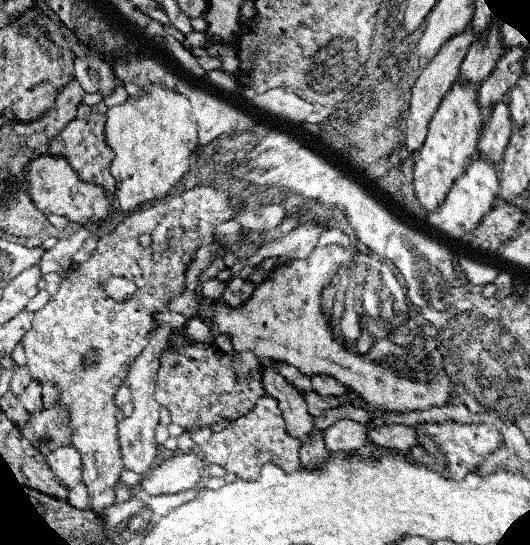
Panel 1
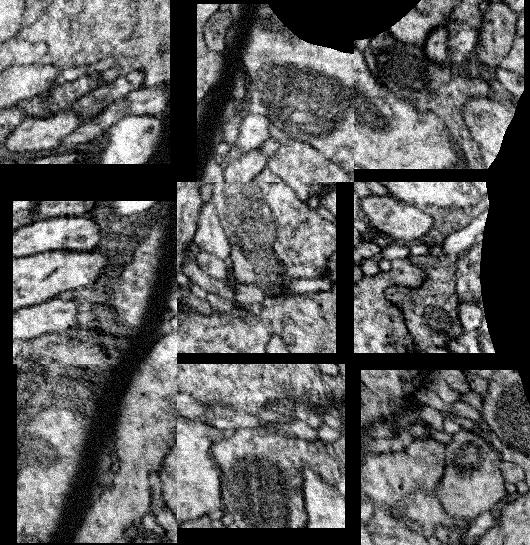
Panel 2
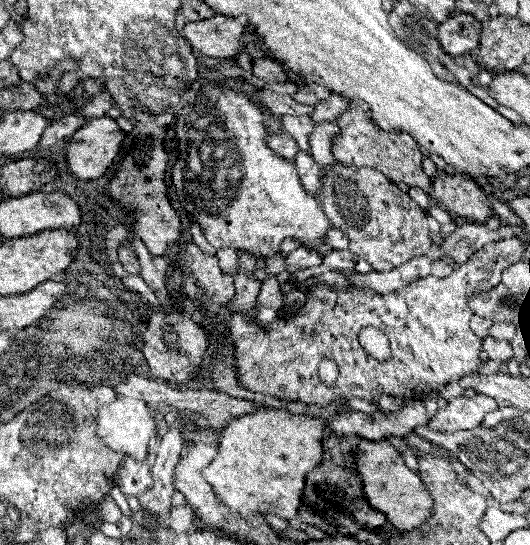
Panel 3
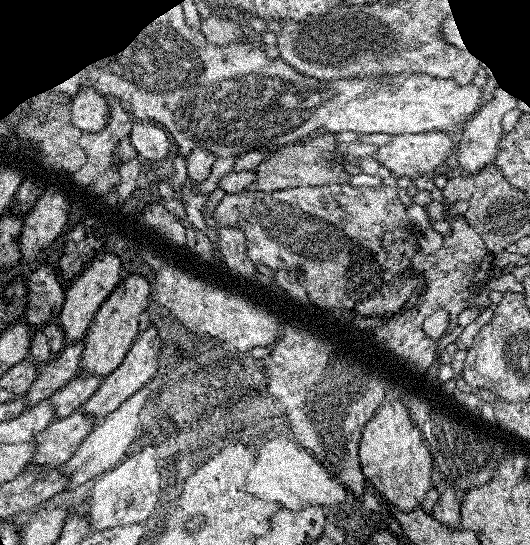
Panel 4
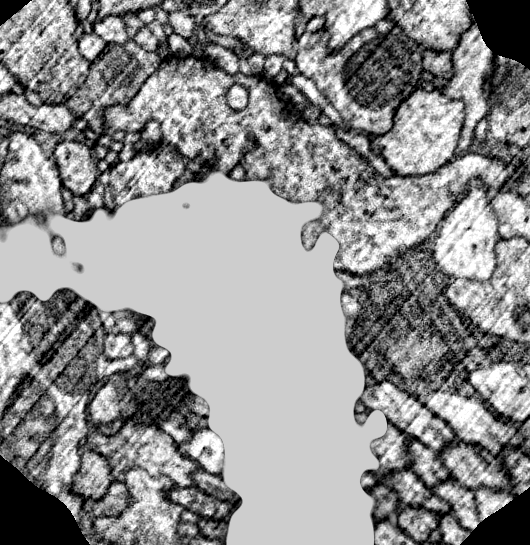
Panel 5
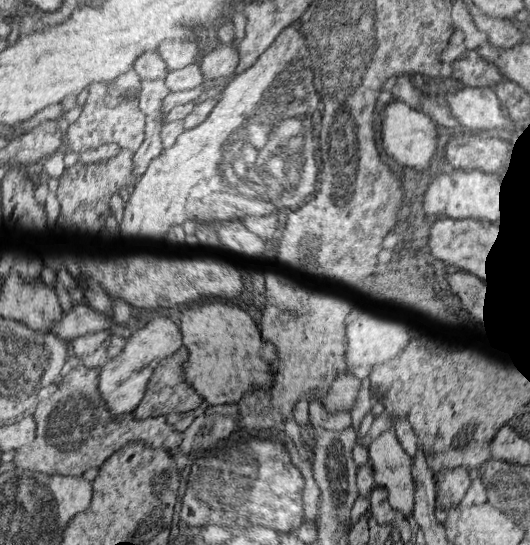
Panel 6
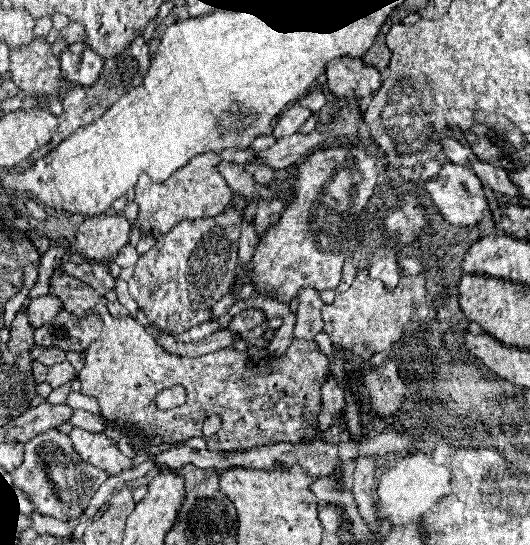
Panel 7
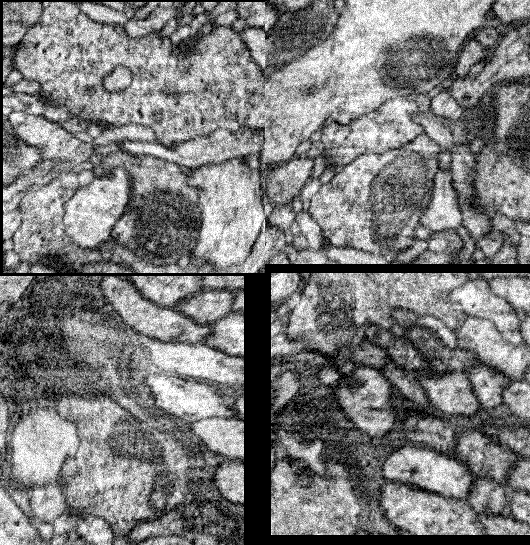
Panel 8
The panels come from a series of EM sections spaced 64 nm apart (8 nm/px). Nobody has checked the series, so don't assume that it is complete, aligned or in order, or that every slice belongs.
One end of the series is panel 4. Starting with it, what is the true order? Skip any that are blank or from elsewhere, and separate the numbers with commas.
4, 5, 2, 8, 7, 3, 1, 6

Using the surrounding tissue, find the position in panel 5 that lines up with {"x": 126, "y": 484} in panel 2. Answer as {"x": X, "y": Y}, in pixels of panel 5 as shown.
{"x": 465, "y": 181}

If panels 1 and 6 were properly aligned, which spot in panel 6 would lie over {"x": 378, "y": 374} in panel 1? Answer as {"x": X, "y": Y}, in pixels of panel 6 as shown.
{"x": 247, "y": 105}

